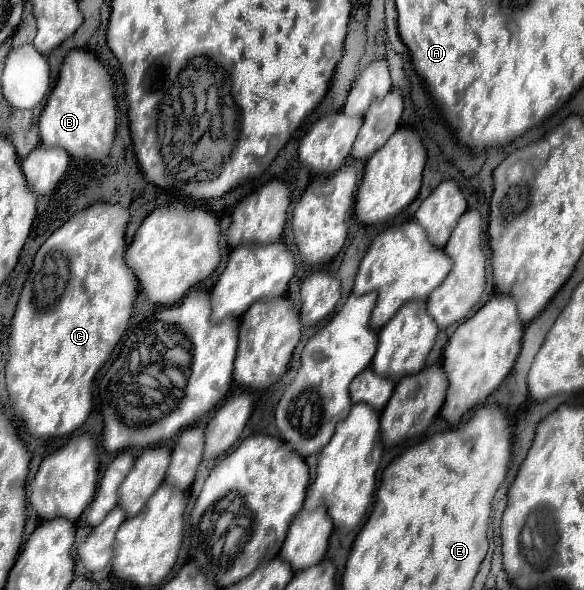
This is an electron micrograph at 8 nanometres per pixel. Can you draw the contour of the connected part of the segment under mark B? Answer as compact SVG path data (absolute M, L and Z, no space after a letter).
M72 49L68 53L38 127L44 147L62 147L70 157L92 161L110 155L116 135L116 101L108 71L92 53L82 49Z

